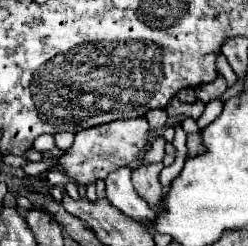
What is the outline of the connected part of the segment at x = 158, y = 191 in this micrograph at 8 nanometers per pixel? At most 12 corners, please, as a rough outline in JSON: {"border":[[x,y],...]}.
{"border":[[164,164],[132,170],[134,188],[150,206],[162,198],[158,180]]}

